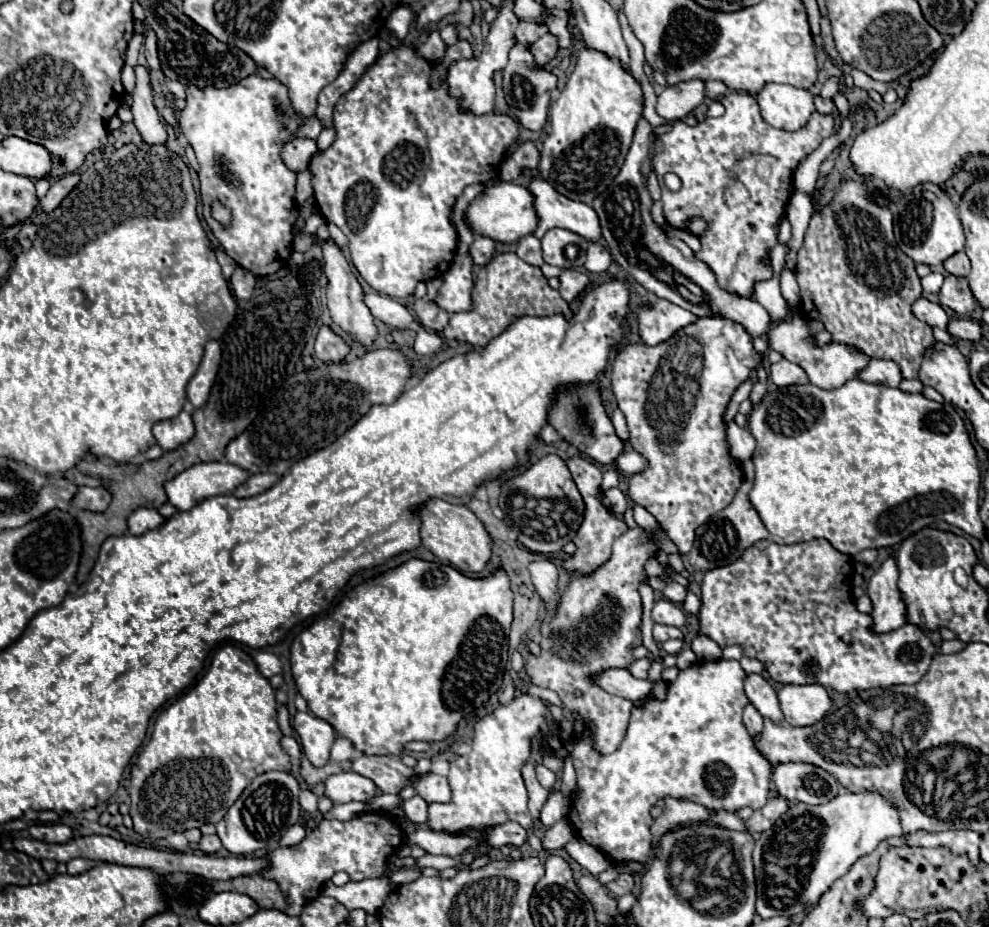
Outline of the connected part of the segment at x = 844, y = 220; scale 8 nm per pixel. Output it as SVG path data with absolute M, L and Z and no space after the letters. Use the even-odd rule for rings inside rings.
M848 180L838 188L832 202L812 216L804 234L804 244L798 250L794 272L802 292L800 310L808 318L822 320L826 330L832 332L834 342L854 344L870 358L894 360L900 364L904 378L918 378L922 356L930 344L934 344L932 328L922 324L910 310L910 304L922 296L920 278L914 272L912 260L894 244L890 210L878 204L870 204L870 188L862 188L860 182Z

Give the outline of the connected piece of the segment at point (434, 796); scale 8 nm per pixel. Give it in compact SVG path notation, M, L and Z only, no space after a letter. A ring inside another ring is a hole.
M428 774L424 776L418 784L416 784L416 794L420 794L428 804L432 802L450 802L452 800L452 790L450 790L450 784L446 780L446 776L436 776L436 774Z

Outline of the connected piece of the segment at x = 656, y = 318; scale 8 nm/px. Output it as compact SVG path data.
M652 300L636 310L638 332L644 344L656 346L670 336L674 336L680 328L694 324L698 318L668 300Z

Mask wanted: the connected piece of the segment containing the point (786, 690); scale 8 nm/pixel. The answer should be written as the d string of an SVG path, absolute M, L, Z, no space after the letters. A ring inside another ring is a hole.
M820 684L782 686L778 700L784 720L792 726L812 726L832 708L832 700Z

